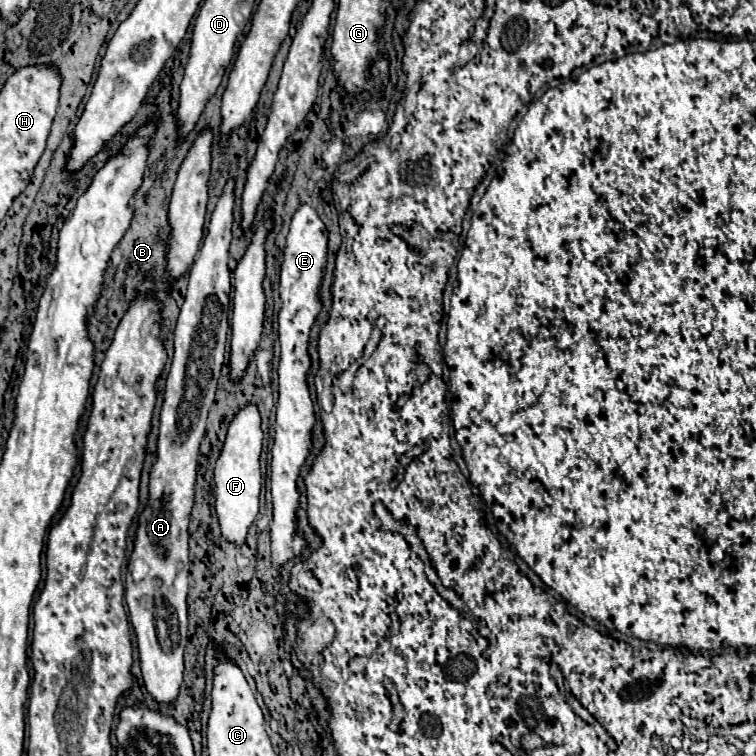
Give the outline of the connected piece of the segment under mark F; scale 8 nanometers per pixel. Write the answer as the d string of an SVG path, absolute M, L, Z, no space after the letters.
M244 404L228 426L228 434L214 466L214 508L218 514L222 538L228 544L244 544L248 530L260 508L260 454L262 454L262 416L256 404Z

